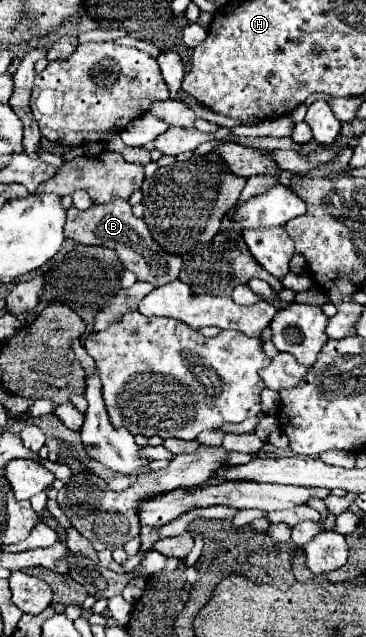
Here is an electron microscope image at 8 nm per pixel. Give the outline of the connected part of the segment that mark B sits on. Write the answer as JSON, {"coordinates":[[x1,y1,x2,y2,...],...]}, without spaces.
{"coordinates":[[116,199,106,205,92,205,86,211,78,211,78,209,70,207,64,235,82,245,102,245,102,247,114,249,118,253,118,259,124,269,132,271,138,281,152,283,154,287,176,281,178,273,182,269,182,259,178,255,174,257,174,255,162,251,156,245,146,223,132,215,132,207,124,199]]}

